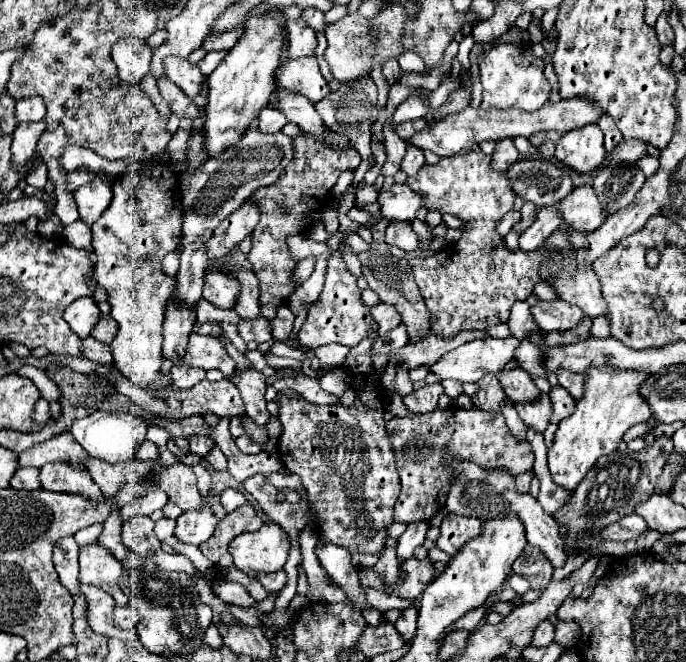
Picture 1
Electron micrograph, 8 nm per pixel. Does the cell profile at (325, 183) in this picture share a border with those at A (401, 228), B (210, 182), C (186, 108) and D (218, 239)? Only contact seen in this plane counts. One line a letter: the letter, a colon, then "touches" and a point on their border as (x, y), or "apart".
A: apart
B: touches (281, 173)
C: apart
D: touches (259, 215)

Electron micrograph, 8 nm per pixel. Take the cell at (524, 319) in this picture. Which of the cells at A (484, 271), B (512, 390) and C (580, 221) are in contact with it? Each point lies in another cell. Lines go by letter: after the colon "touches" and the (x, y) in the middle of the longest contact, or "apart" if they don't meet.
A: touches (512, 306)
B: apart
C: apart

